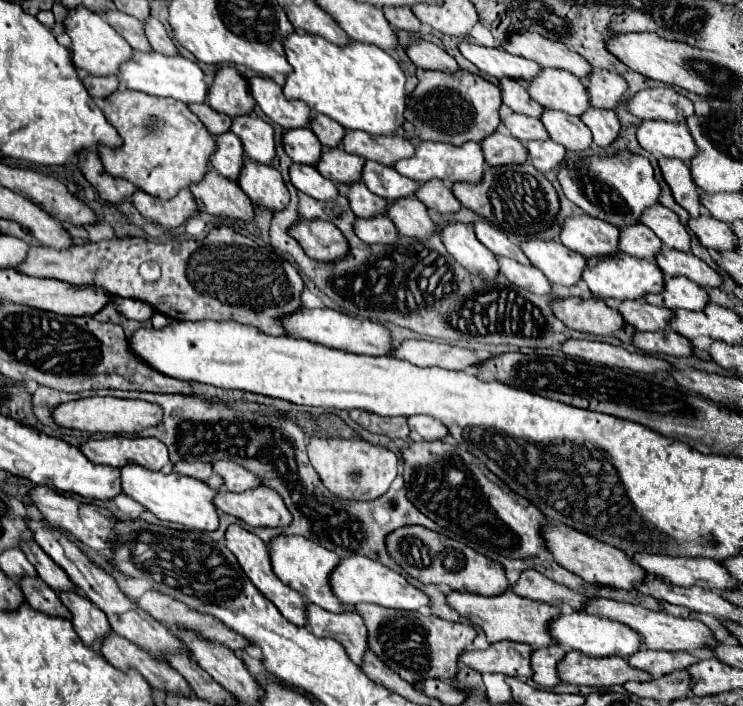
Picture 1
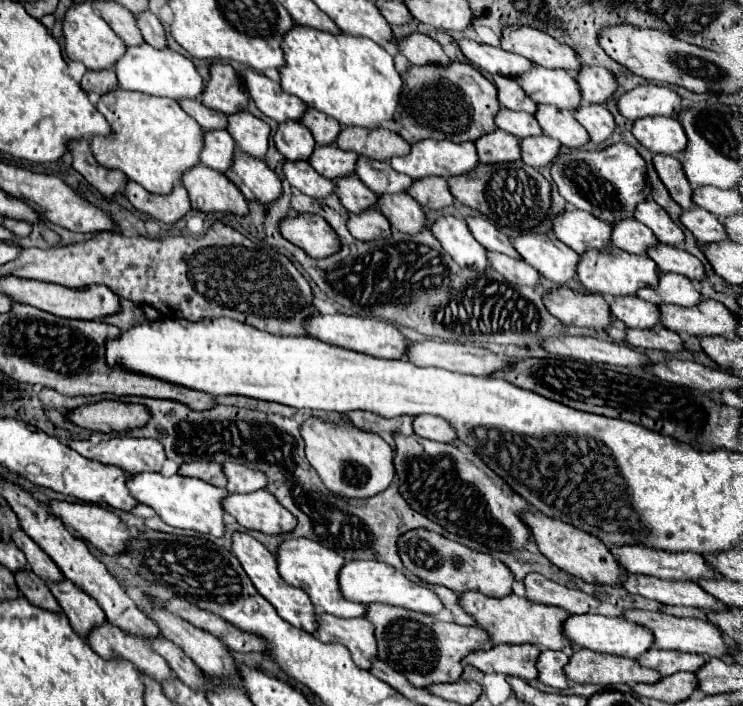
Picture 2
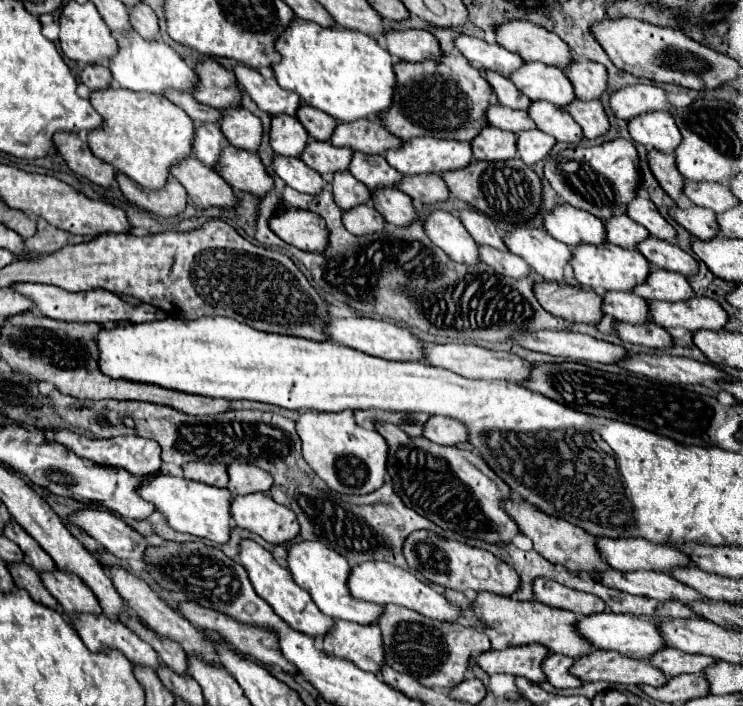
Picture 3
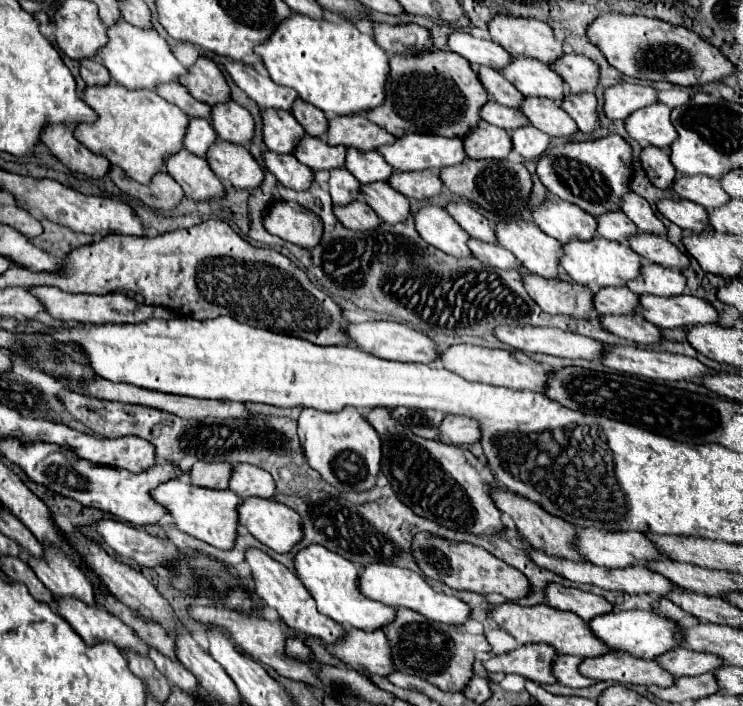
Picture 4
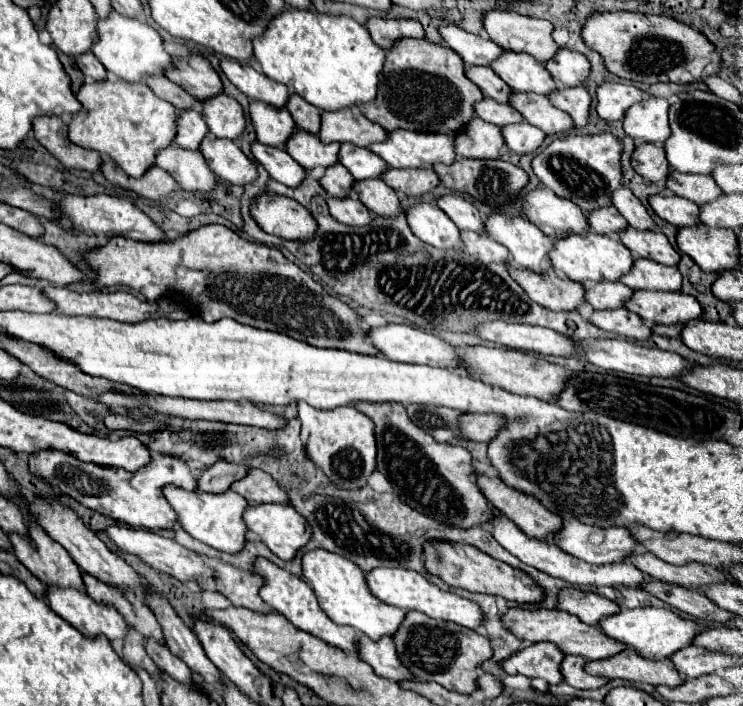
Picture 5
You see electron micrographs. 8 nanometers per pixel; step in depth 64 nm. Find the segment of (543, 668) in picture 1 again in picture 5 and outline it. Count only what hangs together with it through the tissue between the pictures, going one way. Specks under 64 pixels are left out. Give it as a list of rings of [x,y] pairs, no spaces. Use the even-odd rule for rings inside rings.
[[[566,656],[562,662],[562,676],[564,682],[574,686],[574,688],[582,688],[582,690],[590,690],[590,688],[600,688],[604,686],[610,678],[602,678],[602,676],[592,676],[584,670],[586,666],[586,658],[584,656]]]

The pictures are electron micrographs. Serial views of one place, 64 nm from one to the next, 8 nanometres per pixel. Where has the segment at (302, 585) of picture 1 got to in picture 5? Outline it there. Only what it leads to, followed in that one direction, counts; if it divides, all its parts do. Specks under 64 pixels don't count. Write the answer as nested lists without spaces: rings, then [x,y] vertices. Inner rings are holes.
[[[312,550],[304,554],[302,568],[306,582],[312,586],[312,590],[318,596],[320,608],[336,624],[352,626],[358,632],[366,634],[370,640],[380,640],[382,636],[394,636],[396,628],[404,622],[406,612],[402,608],[388,606],[382,600],[378,600],[366,584],[366,574],[360,568],[356,568],[356,564],[352,564],[350,560],[344,560],[342,556],[336,556],[332,552]]]

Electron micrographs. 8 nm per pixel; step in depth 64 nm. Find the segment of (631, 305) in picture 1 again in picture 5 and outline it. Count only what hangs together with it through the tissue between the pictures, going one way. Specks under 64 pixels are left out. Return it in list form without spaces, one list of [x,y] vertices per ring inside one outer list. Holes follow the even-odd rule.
[[[622,282],[612,284],[594,284],[592,288],[586,288],[584,300],[590,302],[596,310],[610,310],[620,308],[624,302],[632,296],[632,290]]]

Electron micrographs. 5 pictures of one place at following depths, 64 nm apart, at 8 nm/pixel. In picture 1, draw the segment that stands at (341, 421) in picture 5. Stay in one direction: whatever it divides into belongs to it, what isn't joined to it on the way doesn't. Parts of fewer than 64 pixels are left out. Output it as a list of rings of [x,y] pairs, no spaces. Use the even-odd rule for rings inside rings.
[[[312,432],[308,436],[308,458],[324,486],[346,500],[374,500],[388,492],[392,480],[396,478],[398,458],[394,452],[380,444],[370,444],[362,438],[336,438],[320,436]]]

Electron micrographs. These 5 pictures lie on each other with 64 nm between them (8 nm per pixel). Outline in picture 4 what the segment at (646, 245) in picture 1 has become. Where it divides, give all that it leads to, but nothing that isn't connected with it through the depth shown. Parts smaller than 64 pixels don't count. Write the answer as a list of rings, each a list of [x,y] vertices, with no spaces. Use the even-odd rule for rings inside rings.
[[[606,212],[604,216],[596,216],[598,234],[608,240],[616,242],[628,242],[630,236],[638,234],[638,228],[624,216],[624,212]]]

